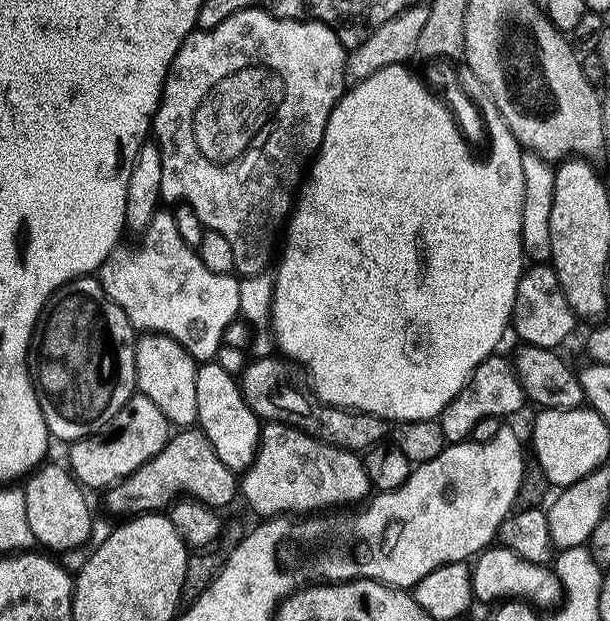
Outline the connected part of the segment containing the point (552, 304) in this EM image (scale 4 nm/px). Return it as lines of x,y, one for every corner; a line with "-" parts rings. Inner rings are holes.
534,265
531,271
529,268
522,276
518,296
514,302
513,334
518,334
523,339
521,342
527,347
552,351
562,349
562,346
573,337
578,326
580,320
575,315
572,305
568,305
553,266

